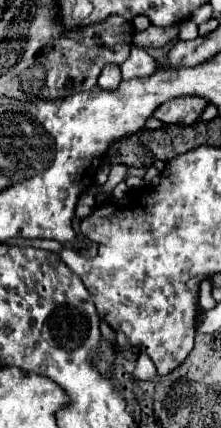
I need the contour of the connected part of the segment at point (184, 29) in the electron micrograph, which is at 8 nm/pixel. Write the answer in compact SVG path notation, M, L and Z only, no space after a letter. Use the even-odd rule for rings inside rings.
M186 20L179 25L178 37L180 40L193 40L199 36L198 25L190 20Z

